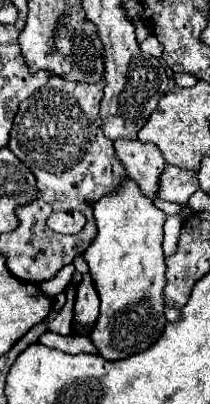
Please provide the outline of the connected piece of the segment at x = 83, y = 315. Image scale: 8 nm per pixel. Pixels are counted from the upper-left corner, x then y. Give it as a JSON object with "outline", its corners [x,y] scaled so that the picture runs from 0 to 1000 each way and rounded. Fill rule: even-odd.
{"outline":[[[405,678],[395,698],[367,713],[367,738],[357,738],[357,762],[348,762],[348,787],[357,787],[357,812],[386,812],[376,827],[414,812],[443,807],[462,782],[471,782],[471,733],[443,718],[452,708],[433,703],[433,688]]]}

